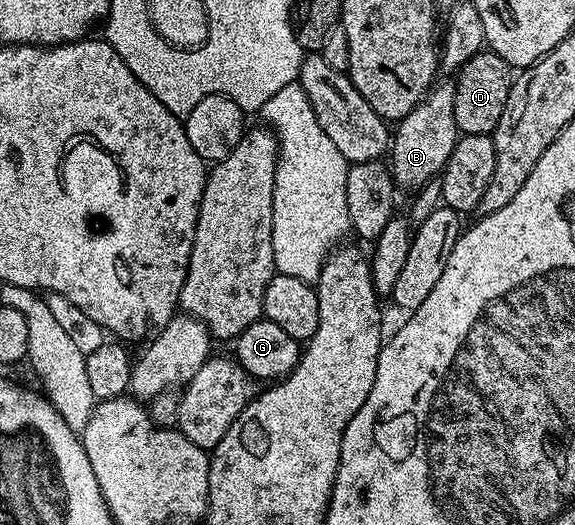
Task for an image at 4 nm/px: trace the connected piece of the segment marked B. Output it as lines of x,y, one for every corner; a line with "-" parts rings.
453,81
442,82
430,87
425,98
418,103
408,116
397,123
392,134
388,151
388,169
394,175
399,187
407,186
410,192
417,191
425,182
435,181
446,168
446,162
452,156
452,148
456,148
460,137
453,112
454,89

